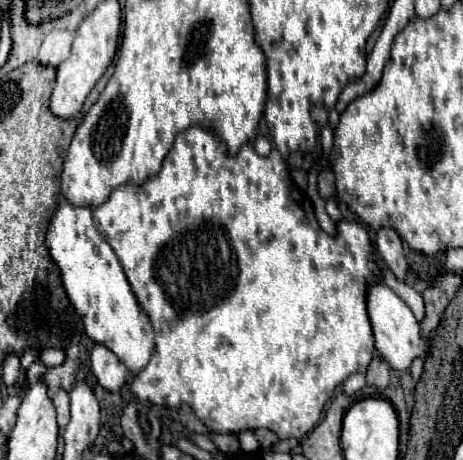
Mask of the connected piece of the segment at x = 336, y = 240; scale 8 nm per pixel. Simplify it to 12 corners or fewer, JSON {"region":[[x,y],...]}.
{"region":[[176,135],[94,223],[134,401],[300,439],[374,353],[360,223]]}

